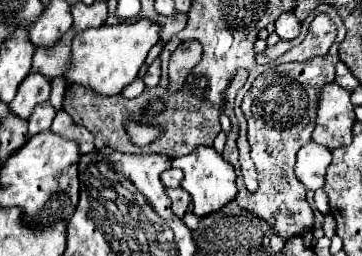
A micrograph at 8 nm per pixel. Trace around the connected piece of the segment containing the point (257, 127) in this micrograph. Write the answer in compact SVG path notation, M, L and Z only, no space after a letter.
M335 16L331 20L337 26L339 40L335 40L335 44L331 46L327 56L315 56L305 62L279 64L271 70L265 70L261 76L257 76L253 80L249 92L243 98L241 108L243 108L243 114L247 120L247 140L251 144L251 158L253 158L253 162L257 166L257 174L259 174L259 190L257 192L247 192L240 172L239 152L235 146L235 140L237 140L237 118L234 113L235 94L245 84L247 72L237 70L237 74L227 90L227 116L231 120L231 132L226 136L223 154L225 154L225 160L235 168L237 174L236 185L239 189L237 202L241 208L247 208L253 214L267 220L267 224L271 224L283 240L287 240L291 236L299 236L299 234L303 234L303 230L313 228L313 210L309 208L307 198L305 198L307 190L297 180L293 166L295 166L297 150L311 140L321 86L327 82L333 82L333 78L335 78L335 64L339 62L337 48L345 38L345 26L339 16Z

